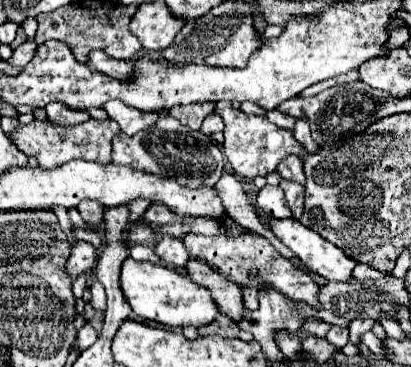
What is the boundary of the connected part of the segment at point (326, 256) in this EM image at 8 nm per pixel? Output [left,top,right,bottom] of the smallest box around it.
[270,220,358,280]

